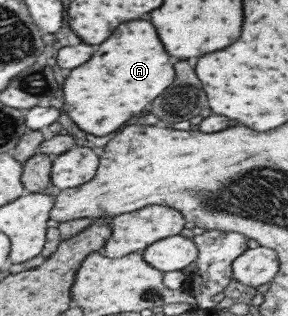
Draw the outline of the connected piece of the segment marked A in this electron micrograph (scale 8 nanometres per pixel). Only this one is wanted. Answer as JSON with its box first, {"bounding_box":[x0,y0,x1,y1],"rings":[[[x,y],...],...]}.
{"bounding_box":[61,20,171,136],"rings":[[[131,20],[117,26],[85,64],[69,72],[61,88],[63,110],[83,132],[105,136],[139,114],[171,80],[171,58],[165,54],[155,28],[145,20]]]}

